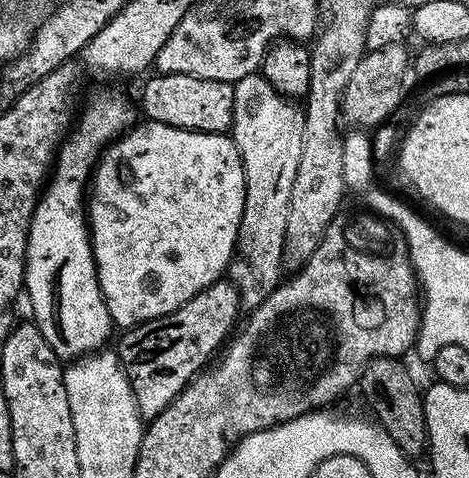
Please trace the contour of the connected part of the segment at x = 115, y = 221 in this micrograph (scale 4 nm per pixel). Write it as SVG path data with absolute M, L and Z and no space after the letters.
M143 123L103 149L86 200L98 282L113 325L120 330L178 310L229 271L246 202L244 163L231 135Z

